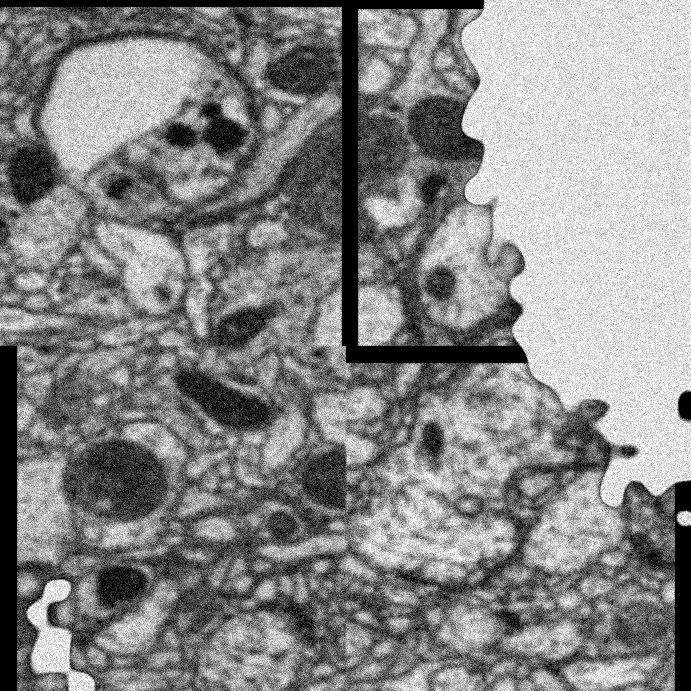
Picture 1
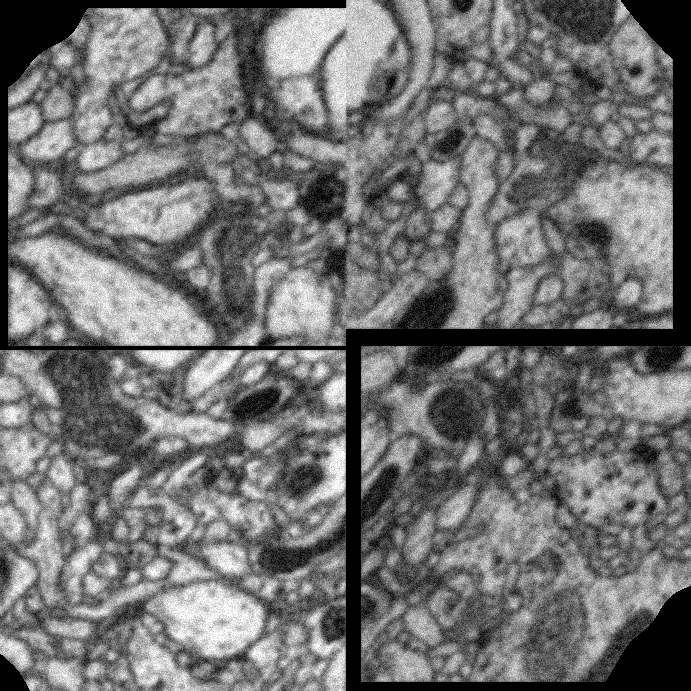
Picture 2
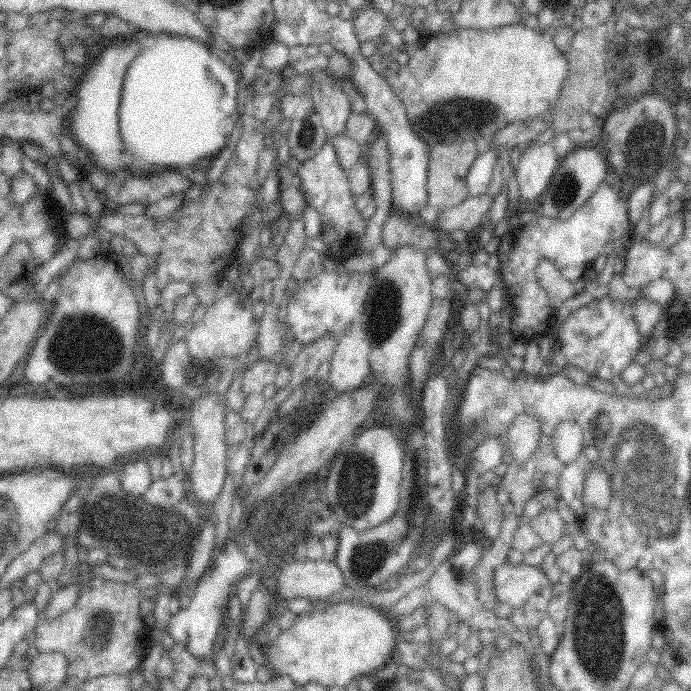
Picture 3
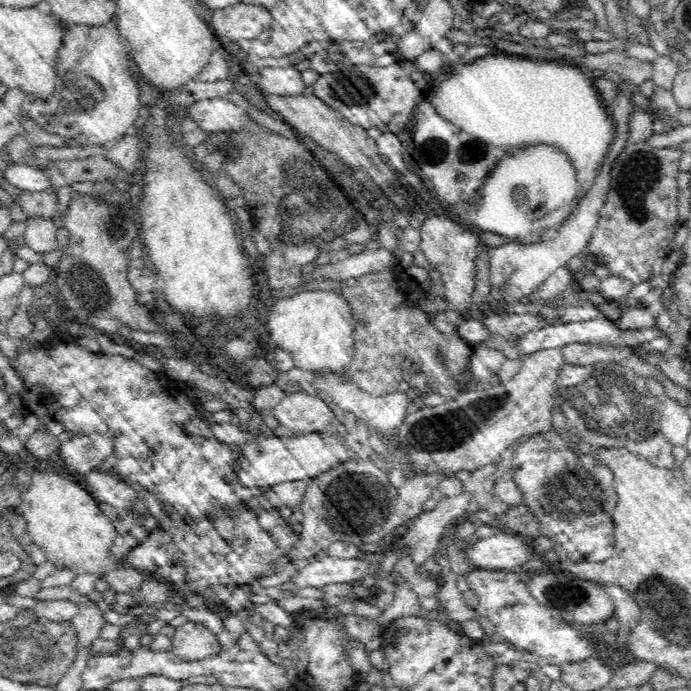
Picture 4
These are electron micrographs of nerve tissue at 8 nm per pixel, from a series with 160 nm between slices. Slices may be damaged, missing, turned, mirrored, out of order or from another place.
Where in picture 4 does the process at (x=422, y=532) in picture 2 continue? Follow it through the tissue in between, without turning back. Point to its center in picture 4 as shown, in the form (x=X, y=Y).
(x=355, y=499)

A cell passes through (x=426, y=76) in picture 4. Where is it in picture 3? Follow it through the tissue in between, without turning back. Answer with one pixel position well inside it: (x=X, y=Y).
(x=41, y=222)

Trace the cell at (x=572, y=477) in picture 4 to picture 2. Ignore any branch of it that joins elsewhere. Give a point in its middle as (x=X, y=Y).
(x=519, y=238)

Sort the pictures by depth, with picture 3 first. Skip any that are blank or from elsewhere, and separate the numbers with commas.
3, 2, 4, 1

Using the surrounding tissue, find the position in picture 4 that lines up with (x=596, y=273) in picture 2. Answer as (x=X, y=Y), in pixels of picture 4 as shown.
(x=569, y=507)

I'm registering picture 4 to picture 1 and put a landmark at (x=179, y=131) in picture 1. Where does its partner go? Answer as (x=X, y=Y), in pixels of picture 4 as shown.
(x=480, y=151)

